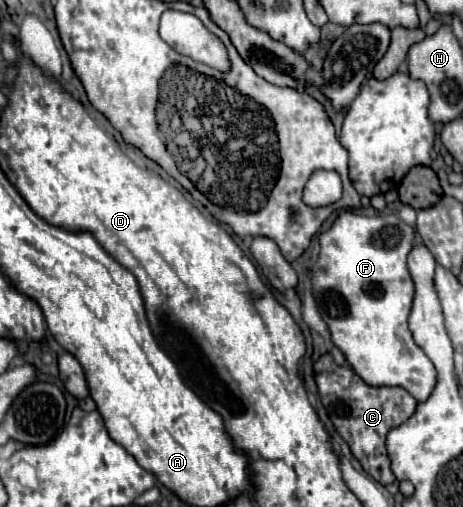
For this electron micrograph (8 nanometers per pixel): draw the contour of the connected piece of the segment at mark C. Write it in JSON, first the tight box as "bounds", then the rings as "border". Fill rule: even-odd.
{"bounds":[313,353,417,485],"border":[[[325,353],[315,361],[313,375],[317,383],[317,391],[323,407],[337,433],[351,447],[353,457],[361,463],[361,467],[381,485],[389,485],[395,481],[391,471],[391,459],[385,447],[385,437],[391,429],[405,423],[417,409],[417,401],[401,387],[371,387],[367,385],[353,369],[341,367],[333,361],[331,353]]]}

